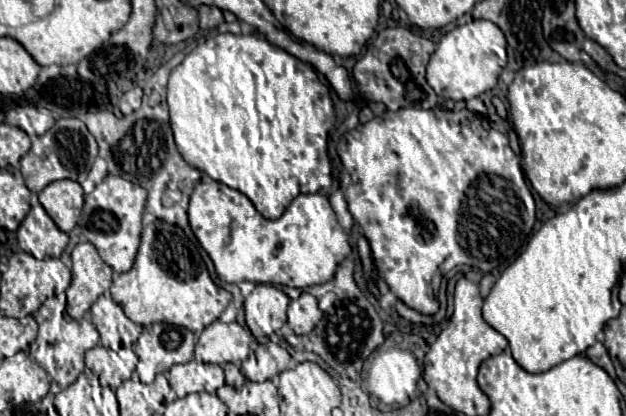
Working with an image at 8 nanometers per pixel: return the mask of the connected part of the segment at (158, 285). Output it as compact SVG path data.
M157 219L143 227L141 245L133 267L121 275L115 275L111 285L113 301L121 305L133 323L145 327L163 321L187 327L189 331L203 331L219 319L231 301L231 293L213 283L205 263L191 259L185 241L187 235L177 225L169 225L167 231L167 223Z

